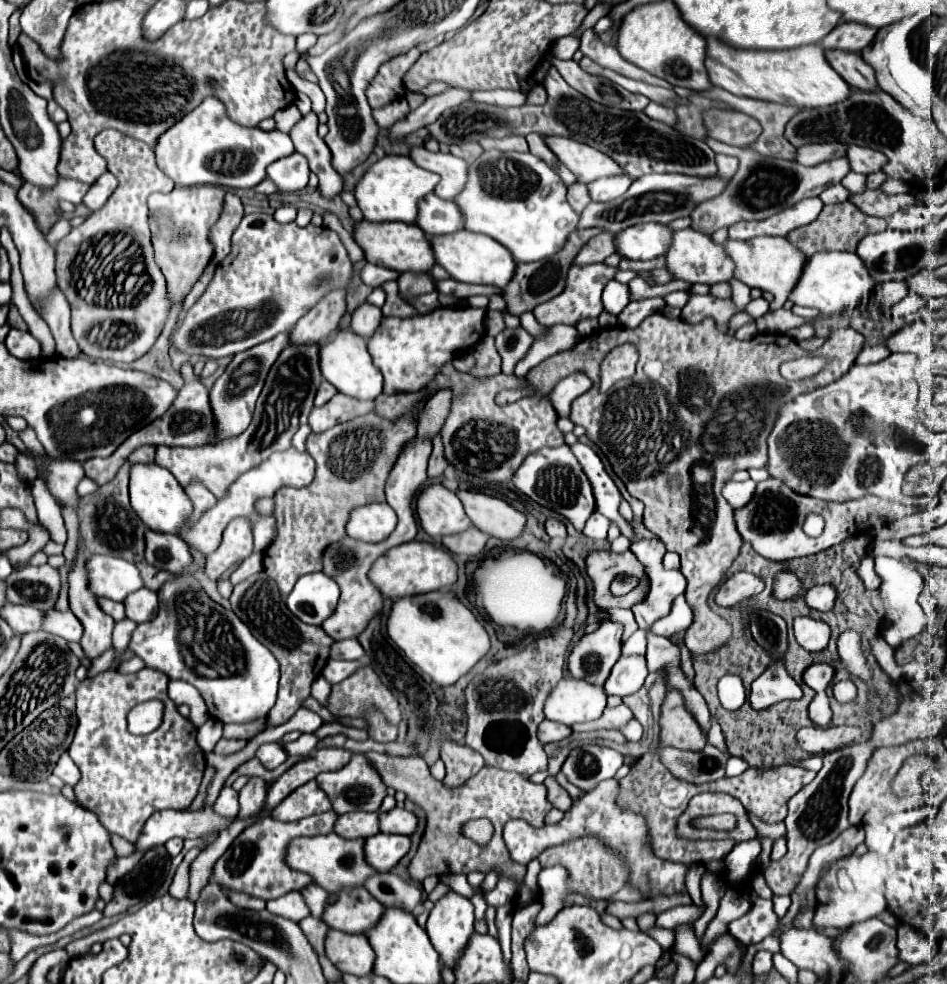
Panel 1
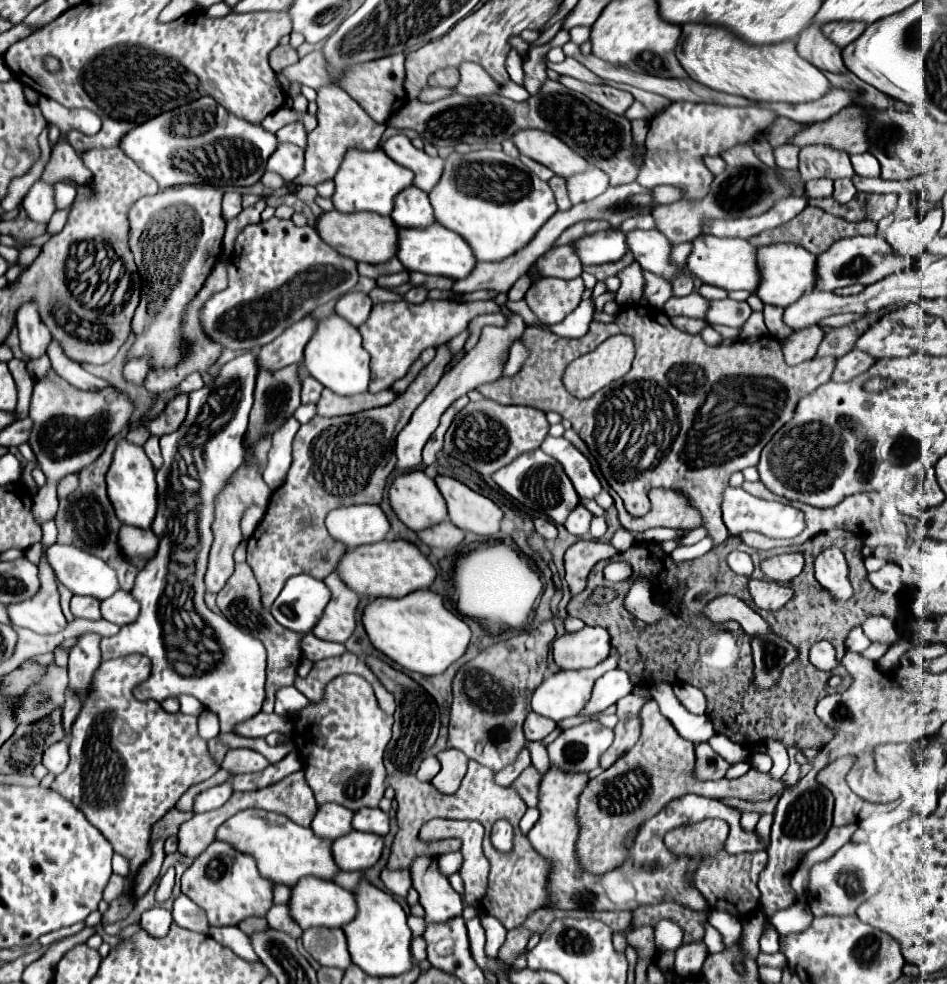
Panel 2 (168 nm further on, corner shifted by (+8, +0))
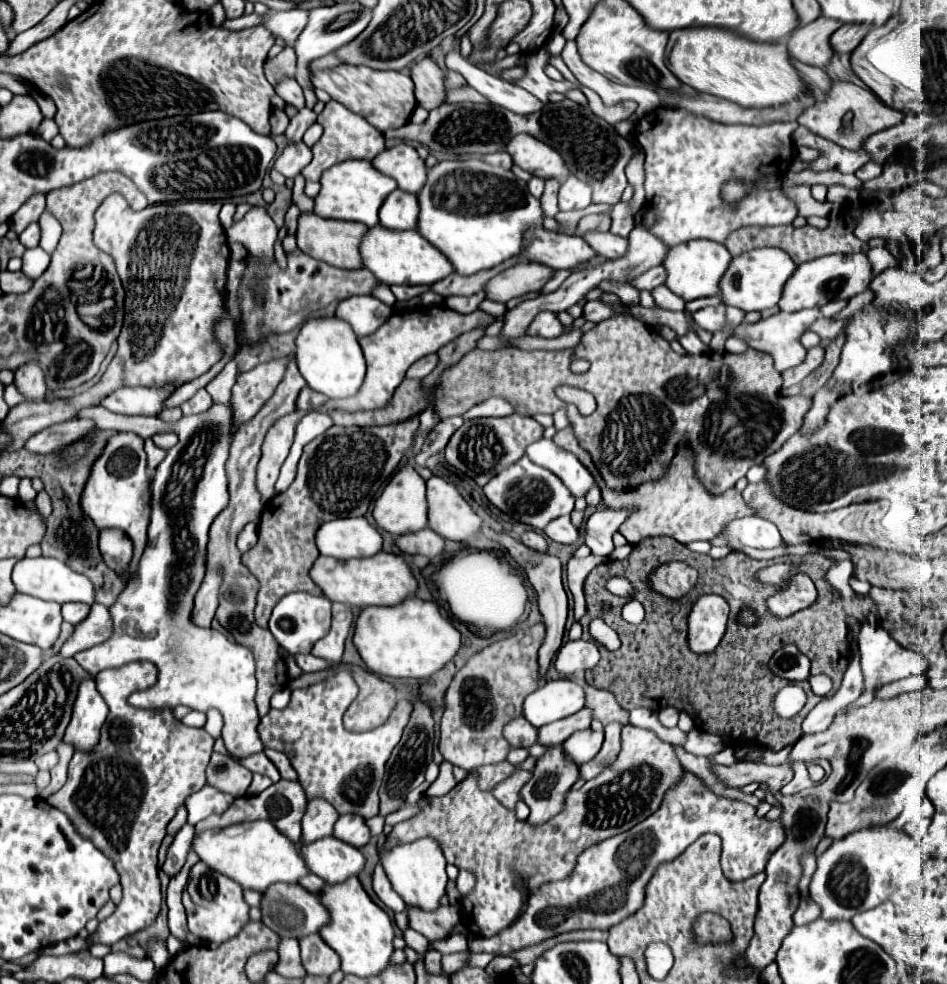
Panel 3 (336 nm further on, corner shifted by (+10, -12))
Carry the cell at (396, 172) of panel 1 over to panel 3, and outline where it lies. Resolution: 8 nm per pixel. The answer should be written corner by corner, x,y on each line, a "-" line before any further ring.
348,159
348,161
342,161
342,163
330,167
328,171
324,171
320,185
322,185
322,189
320,189
318,197
314,199
316,215
326,217
326,219
340,219
340,221
360,221
368,227
378,225
378,221
380,221
378,209
382,207
384,199
394,189
398,189
398,183
392,177
374,169
370,161
360,161
360,159

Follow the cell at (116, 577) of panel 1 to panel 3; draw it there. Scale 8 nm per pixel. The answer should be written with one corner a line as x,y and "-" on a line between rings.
24,557
14,565
12,579
14,579
14,585
18,587
18,593
34,595
34,597
44,599
44,601
56,601
60,605
62,603
86,603
86,605
92,605
96,601
94,583
86,575
72,571
60,559
52,559
52,557
28,559
28,557

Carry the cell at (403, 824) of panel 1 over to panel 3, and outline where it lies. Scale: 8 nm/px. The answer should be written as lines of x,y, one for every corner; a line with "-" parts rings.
340,815
338,823
334,825
334,837
346,841
354,847
364,847
370,841
370,829
366,821
358,815

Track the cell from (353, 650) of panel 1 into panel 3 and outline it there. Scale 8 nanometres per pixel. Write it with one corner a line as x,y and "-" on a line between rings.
306,653
306,655
294,655
296,659
296,665
304,671
304,673
314,673
314,671
322,671
322,669
328,669
330,663
326,659
320,659
320,657
314,657
312,653

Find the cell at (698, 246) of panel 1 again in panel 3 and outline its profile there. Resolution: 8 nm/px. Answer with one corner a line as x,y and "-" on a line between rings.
594,231
594,235
586,235
586,243
590,243
590,247
594,247
606,259
618,259
628,251
628,239
618,237
614,233

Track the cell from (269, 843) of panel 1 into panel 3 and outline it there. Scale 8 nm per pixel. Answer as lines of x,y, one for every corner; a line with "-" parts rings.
202,861
190,869
190,879
184,887
182,903
184,903
186,915
188,915
188,929
194,931
194,935
198,935
198,939
202,939
202,941
224,943
224,941
236,937
250,923
250,905
244,901
240,883
210,869

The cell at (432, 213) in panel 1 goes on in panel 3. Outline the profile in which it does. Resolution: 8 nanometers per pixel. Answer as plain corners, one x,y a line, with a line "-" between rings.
394,191
394,195
390,195
390,199
386,199
386,203
382,205
380,225
394,231
416,229
418,213
420,205
414,195
404,191

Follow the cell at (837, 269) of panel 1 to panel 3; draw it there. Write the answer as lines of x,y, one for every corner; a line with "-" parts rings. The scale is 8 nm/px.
756,249
732,259
726,277
722,277
722,297
726,305
742,311
764,311
778,305
786,281
794,275
796,263
782,249

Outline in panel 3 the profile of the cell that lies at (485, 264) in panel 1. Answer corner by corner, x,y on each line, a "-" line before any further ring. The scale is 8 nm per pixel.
376,225
366,233
362,241
362,261
378,281
386,285
432,285
454,273
454,265
440,249
426,241
418,231
386,231

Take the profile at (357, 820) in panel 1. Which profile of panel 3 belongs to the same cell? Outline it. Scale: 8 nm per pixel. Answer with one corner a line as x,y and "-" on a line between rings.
322,799
308,801
308,809
302,819
302,841
314,843
318,839
332,837
336,821
338,821
338,813
334,811
334,807
330,807
330,803

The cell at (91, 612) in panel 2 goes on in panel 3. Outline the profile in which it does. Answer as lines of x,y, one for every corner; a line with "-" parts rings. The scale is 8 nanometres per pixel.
66,603
62,605
62,617
64,621
72,623
72,625
78,625
82,623
90,613
90,607
86,607
84,603

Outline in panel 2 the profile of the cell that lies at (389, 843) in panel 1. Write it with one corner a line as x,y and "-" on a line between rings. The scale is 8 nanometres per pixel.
352,831
332,841
332,857
342,871
364,871
382,855
382,837
362,831

